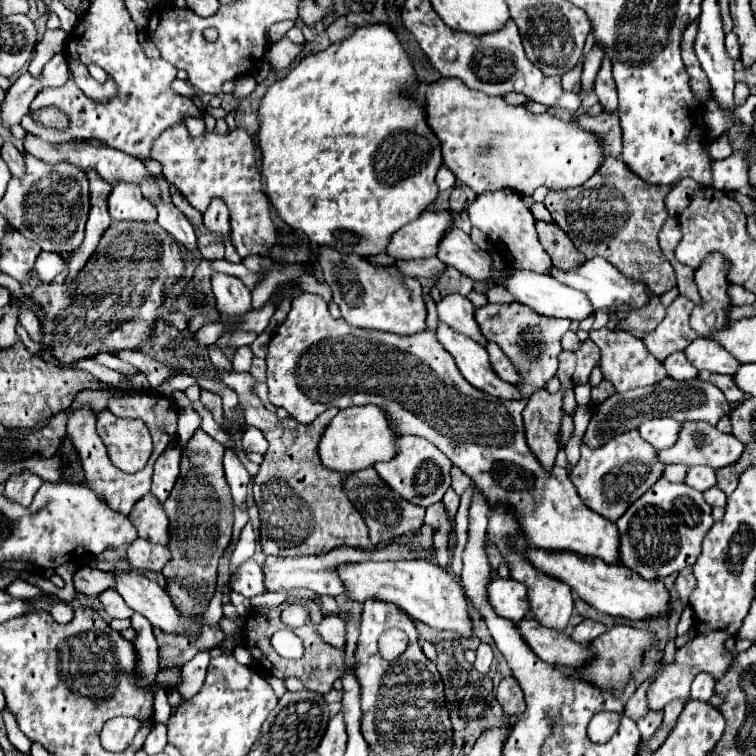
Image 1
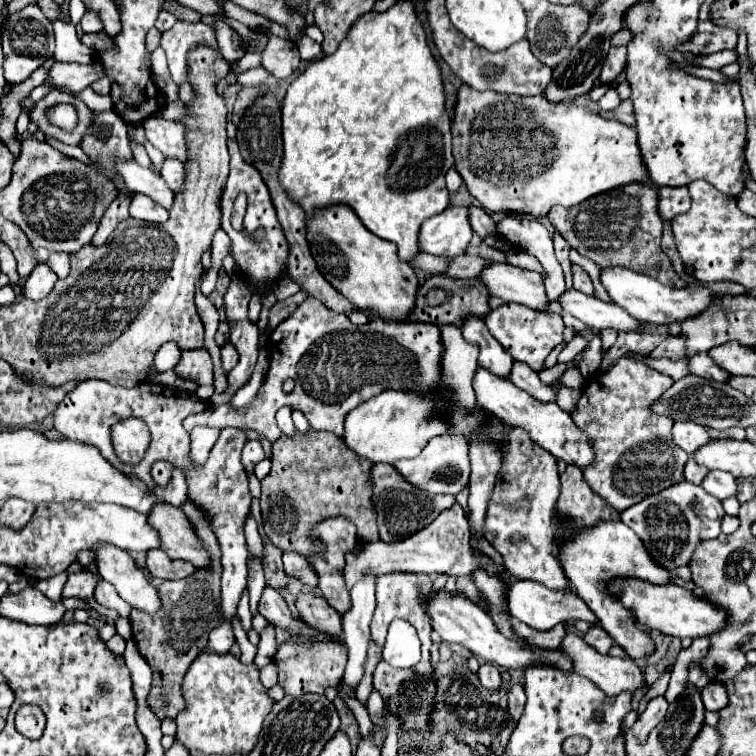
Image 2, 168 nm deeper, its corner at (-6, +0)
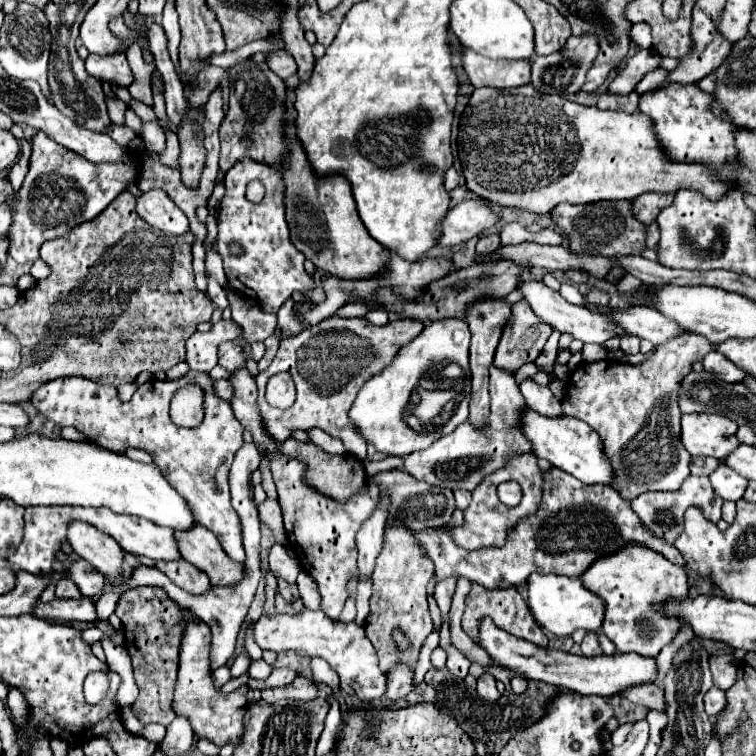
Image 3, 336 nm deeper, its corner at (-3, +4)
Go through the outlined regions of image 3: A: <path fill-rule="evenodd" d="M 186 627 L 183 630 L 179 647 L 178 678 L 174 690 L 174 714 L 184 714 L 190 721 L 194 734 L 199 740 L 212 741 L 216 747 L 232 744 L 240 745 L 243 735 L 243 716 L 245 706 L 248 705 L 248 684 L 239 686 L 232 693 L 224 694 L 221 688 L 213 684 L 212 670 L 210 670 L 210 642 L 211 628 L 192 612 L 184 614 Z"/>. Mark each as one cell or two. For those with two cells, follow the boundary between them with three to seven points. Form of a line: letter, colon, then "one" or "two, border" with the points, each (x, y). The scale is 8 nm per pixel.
A: one

